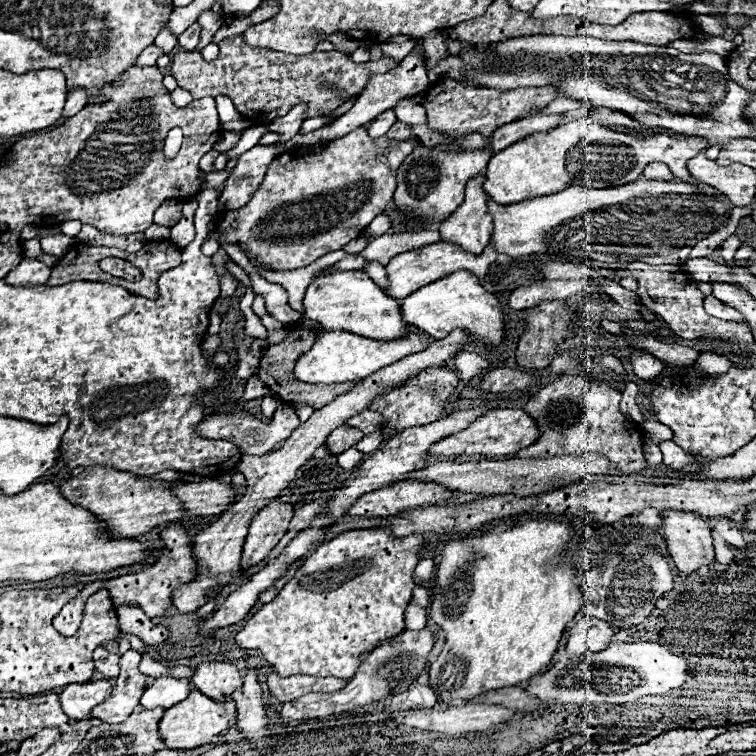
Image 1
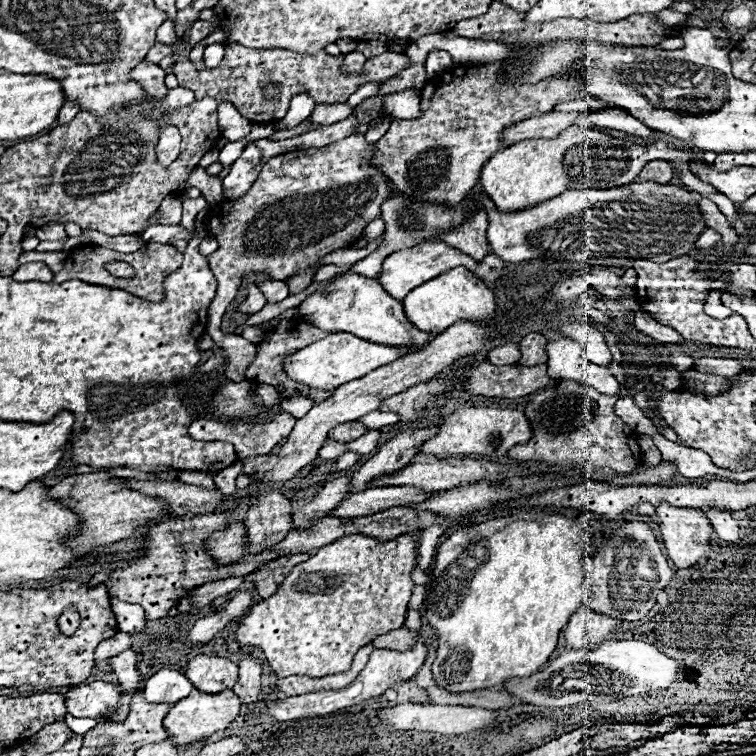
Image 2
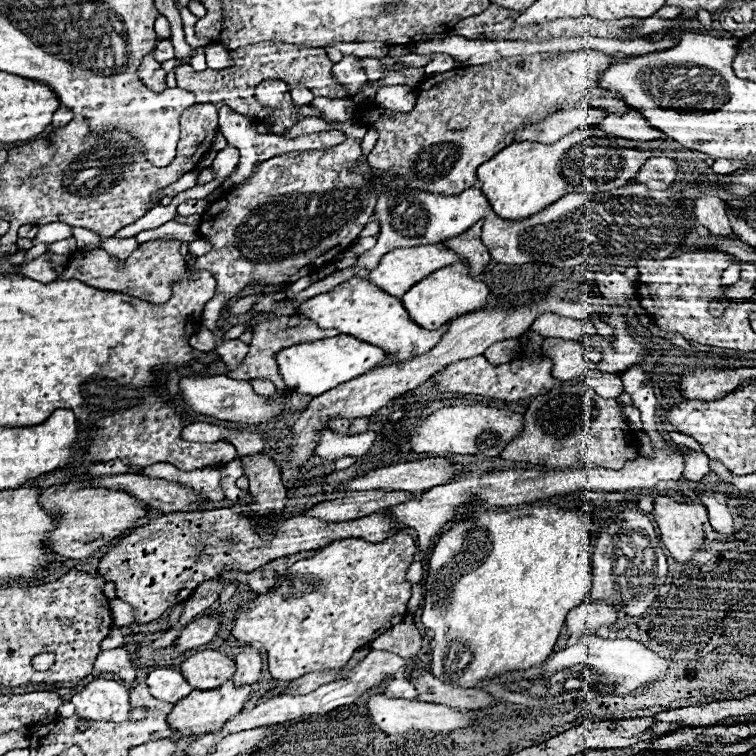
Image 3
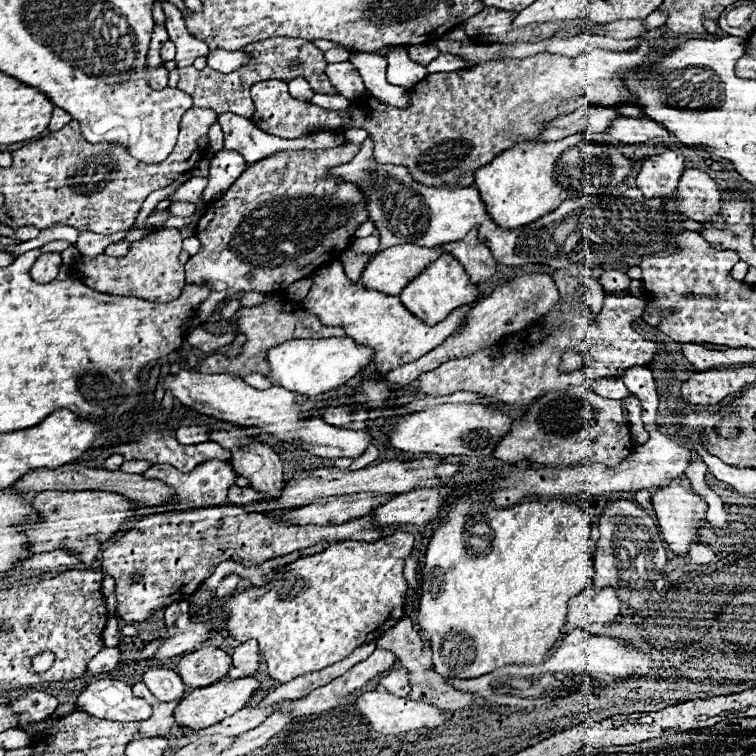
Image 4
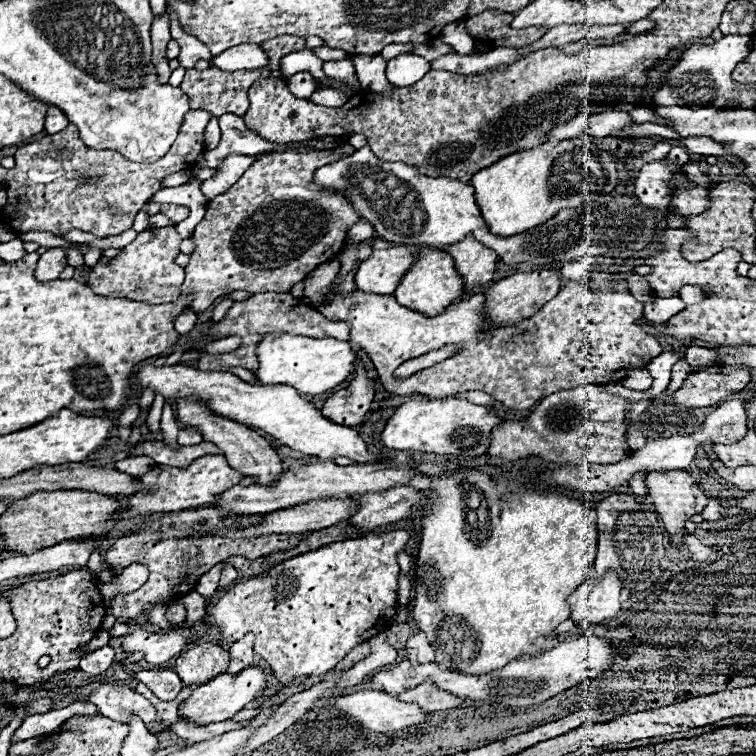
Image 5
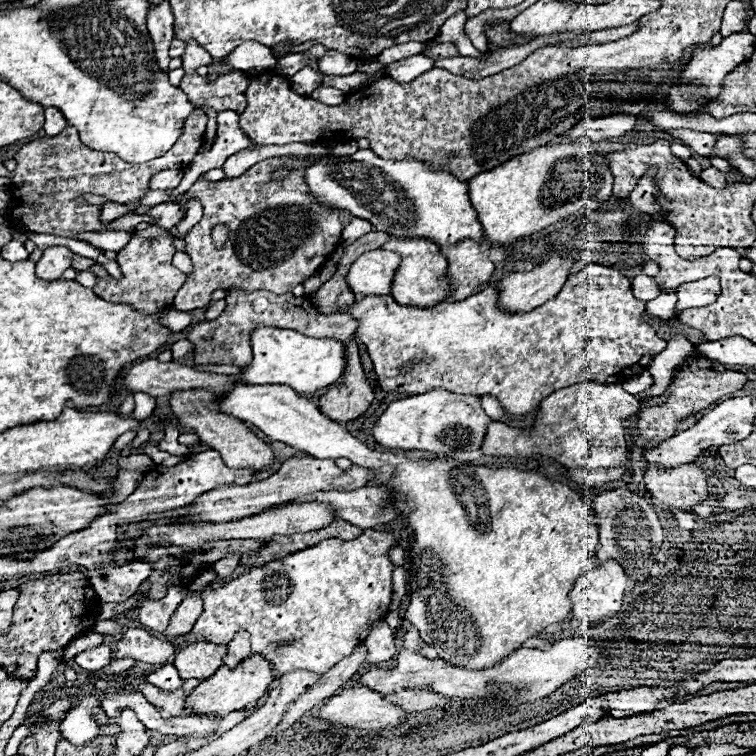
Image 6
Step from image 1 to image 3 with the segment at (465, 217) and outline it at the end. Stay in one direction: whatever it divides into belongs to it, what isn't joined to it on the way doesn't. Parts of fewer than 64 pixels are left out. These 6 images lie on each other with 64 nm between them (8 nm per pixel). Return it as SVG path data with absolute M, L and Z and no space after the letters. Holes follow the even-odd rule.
M476 222L464 234L444 242L446 248L450 248L452 252L456 252L460 258L466 260L470 274L474 274L474 278L480 278L486 272L486 266L490 264L490 254L480 240L480 232L482 232L482 222Z

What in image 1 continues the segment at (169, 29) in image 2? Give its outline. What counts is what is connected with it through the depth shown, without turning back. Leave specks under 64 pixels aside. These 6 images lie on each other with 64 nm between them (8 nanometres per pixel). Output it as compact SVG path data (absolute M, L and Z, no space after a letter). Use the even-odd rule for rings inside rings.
M166 26L162 28L160 36L156 38L156 44L158 44L158 46L160 46L160 48L166 52L166 54L168 54L168 52L170 52L170 50L176 46L176 42L178 42L178 40L176 40L176 36L174 36L172 32L168 32L168 28L166 28Z

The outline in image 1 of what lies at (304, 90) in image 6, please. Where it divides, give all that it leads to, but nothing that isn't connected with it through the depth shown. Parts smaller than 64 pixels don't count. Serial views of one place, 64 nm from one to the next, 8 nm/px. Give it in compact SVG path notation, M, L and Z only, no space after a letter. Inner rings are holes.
M296 104L286 116L276 118L274 122L268 124L268 130L270 130L270 132L278 132L278 134L282 134L282 138L280 138L276 144L284 144L286 140L290 140L292 136L298 134L300 124L302 124L304 118L306 118L306 110L308 110L306 104Z

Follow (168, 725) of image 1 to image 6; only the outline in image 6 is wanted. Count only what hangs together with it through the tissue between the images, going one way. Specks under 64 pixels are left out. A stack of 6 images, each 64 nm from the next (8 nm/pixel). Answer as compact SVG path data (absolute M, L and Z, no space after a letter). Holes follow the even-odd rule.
M250 654L246 660L242 660L236 668L218 668L208 680L200 682L198 688L192 690L192 694L186 698L186 708L204 716L214 716L214 718L224 718L226 714L234 710L248 708L250 704L258 702L274 682L274 672L270 668L270 662L262 654Z

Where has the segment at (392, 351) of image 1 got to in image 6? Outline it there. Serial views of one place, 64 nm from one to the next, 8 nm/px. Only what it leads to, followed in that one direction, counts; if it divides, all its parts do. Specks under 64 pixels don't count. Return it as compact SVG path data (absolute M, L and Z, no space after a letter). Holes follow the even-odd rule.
M256 326L250 334L252 362L242 368L236 384L286 384L298 394L334 384L344 374L344 346L338 340L316 340L294 330Z

